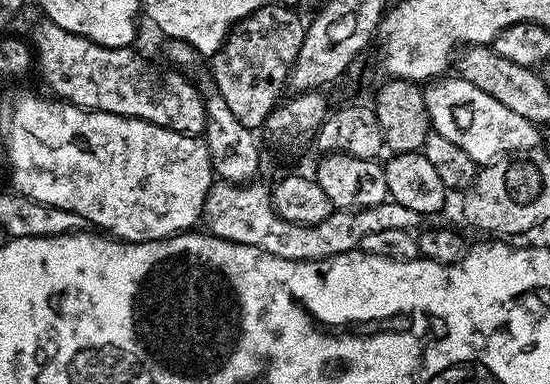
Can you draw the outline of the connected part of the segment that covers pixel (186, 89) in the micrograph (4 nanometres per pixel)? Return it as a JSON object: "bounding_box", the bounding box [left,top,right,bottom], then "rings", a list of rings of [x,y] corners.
{"bounding_box":[31,20,207,138],"rings":[[[48,20],[42,23],[31,37],[35,62],[37,66],[41,65],[41,74],[58,99],[82,106],[85,110],[141,118],[192,138],[204,135],[207,120],[205,100],[202,91],[197,91],[181,75],[184,73],[173,68],[160,70],[155,63],[148,62],[143,55],[136,54],[136,49],[128,46],[100,46]]]}

